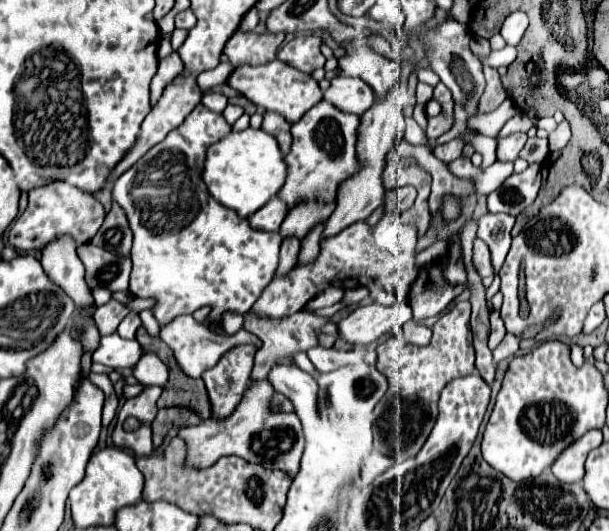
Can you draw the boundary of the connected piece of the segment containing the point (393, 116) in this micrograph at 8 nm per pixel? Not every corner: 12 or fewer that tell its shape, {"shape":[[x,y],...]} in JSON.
{"shape":[[398,85],[360,117],[362,171],[338,187],[324,237],[386,203],[382,173],[404,133]]}

